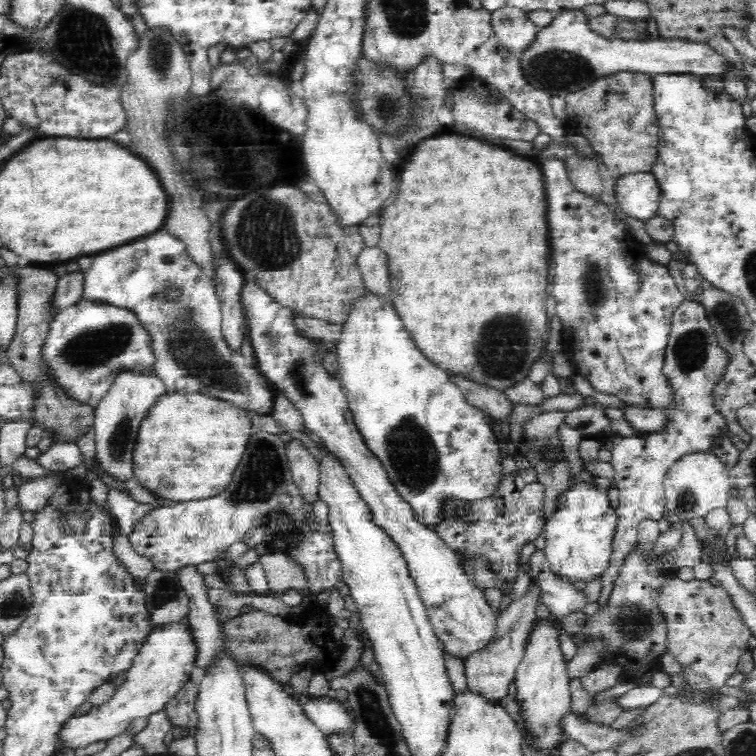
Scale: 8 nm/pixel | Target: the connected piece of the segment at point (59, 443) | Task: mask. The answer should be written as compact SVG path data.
M74 439L54 440L46 452L38 456L38 462L46 470L63 471L76 466L82 460L82 454Z

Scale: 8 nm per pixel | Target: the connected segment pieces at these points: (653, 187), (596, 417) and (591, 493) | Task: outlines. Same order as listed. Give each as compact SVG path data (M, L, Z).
M651 172L619 174L614 194L619 213L644 222L657 216L662 190Z
M583 405L578 409L565 412L561 424L575 430L582 439L594 438L602 434L610 419L599 405Z
M579 484L558 499L556 514L546 518L545 552L550 570L570 584L590 584L608 568L616 513L610 507L606 491Z

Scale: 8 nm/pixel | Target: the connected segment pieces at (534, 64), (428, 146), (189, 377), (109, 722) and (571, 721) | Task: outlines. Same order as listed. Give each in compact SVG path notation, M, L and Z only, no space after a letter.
M579 8L564 9L564 12L557 14L557 17L543 29L539 29L538 38L531 48L520 57L524 67L524 73L528 80L532 81L538 88L548 91L550 96L558 95L563 98L569 92L574 92L584 88L584 85L590 84L597 77L609 75L610 73L620 71L644 72L653 74L664 73L667 75L691 75L700 79L713 79L714 82L726 82L726 78L734 76L740 82L752 82L752 75L748 69L736 68L724 54L716 52L714 48L708 45L708 42L688 41L677 38L648 38L639 40L606 40L597 34L594 34L585 26L585 15Z
M452 130L440 135L430 136L406 152L402 173L402 184L398 188L396 202L383 209L381 234L378 246L387 254L388 291L391 304L399 312L404 326L411 333L412 339L420 352L436 367L446 371L451 378L460 377L486 388L495 388L506 392L516 383L529 376L536 360L546 353L549 342L546 332L548 296L548 228L546 228L546 196L543 175L537 160L517 156L503 146L485 142L482 139L460 134Z
M162 227L158 229L158 232L152 232L150 236L144 236L144 238L136 240L136 242L132 242L132 244L124 244L124 246L118 246L118 248L114 248L114 250L108 250L108 252L104 252L104 254L98 254L98 256L94 258L90 268L84 273L86 273L86 284L84 284L86 285L85 298L103 301L114 307L126 308L129 312L134 313L139 325L149 338L149 347L153 354L152 369L156 371L156 374L162 379L167 392L184 391L185 393L200 393L206 396L216 396L216 398L228 400L246 411L256 409L256 411L260 411L260 413L270 414L274 390L258 375L258 371L254 372L254 370L247 365L247 362L241 354L232 354L228 350L223 339L223 333L221 332L221 305L216 295L215 280L213 277L208 277L202 273L200 265L196 264L192 256L190 256L190 253L188 253L186 243L183 243L180 238L177 238L176 234Z
M186 617L156 625L148 634L142 649L135 657L133 666L125 673L126 682L117 689L115 696L103 706L94 707L90 715L76 717L60 733L61 741L72 747L87 746L98 740L108 740L121 734L136 718L149 719L163 711L166 704L175 698L180 690L199 671L200 648L192 631L191 620Z
M576 714L565 719L564 729L568 738L582 743L591 753L609 749L624 738L623 729L614 731L608 726L592 724Z

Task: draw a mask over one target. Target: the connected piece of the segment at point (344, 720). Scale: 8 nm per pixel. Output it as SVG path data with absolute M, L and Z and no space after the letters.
M332 694L325 696L309 695L306 702L301 702L304 719L308 719L314 726L317 726L325 735L337 730L354 728L354 720L351 714L347 713L332 697Z

